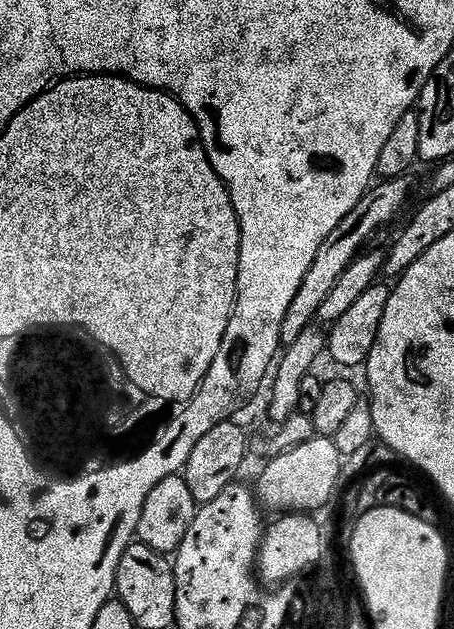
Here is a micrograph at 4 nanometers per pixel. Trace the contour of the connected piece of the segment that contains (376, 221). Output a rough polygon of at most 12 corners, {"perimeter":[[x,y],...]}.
{"perimeter":[[408,177],[373,184],[306,271],[281,346],[319,318],[338,275],[407,207]]}

